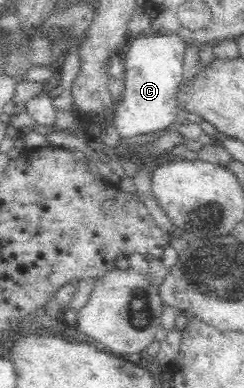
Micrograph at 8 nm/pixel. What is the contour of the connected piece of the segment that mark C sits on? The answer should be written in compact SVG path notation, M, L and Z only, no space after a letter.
M145 28L139 37L129 38L125 46L125 77L121 88L115 94L113 126L120 137L133 137L141 133L153 133L167 129L180 110L178 93L183 85L183 57L185 42L175 34L153 36L151 28Z

